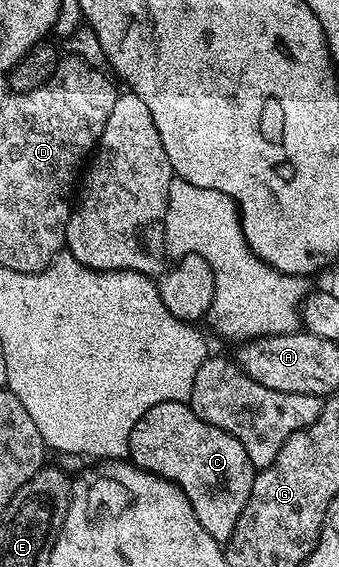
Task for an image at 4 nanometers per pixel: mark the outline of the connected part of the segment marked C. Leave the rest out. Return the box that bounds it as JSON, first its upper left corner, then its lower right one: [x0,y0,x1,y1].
[129,401,256,543]

